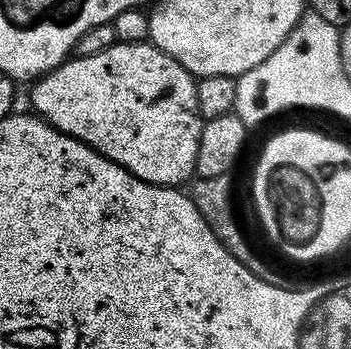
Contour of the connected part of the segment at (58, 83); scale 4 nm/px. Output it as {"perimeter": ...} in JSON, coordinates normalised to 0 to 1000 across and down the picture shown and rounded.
{"perimeter":[[[433,120],[410,123],[330,123],[316,140],[293,140],[293,152],[271,152],[271,163],[199,163],[182,181],[140,203],[131,215],[114,218],[91,241],[94,264],[83,284],[94,292],[91,315],[114,338],[128,341],[157,370],[236,404],[254,421],[268,421],[285,444],[328,461],[350,484],[362,484],[385,507],[396,507],[422,524],[450,524],[456,536],[504,536],[516,521],[547,516],[561,484],[561,441],[567,438],[567,393],[573,390],[573,355],[578,350],[570,324],[561,318],[556,289],[556,255],[561,252],[553,218],[510,175],[499,175],[476,152],[464,152]]]}

